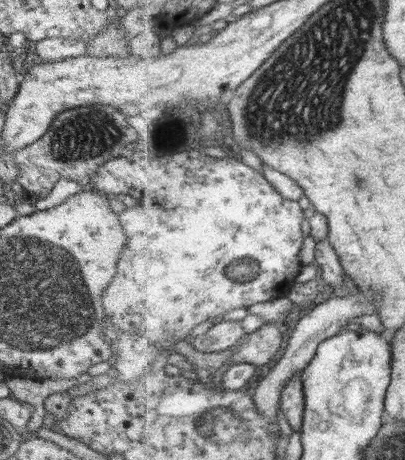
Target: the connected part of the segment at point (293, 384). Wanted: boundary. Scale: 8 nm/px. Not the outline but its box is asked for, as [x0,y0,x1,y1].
[281,370,305,431]

